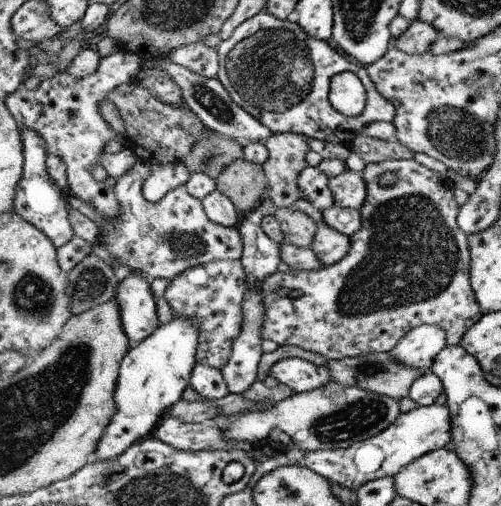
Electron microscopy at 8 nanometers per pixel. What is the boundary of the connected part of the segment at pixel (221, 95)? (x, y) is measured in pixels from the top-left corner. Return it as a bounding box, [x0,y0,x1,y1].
[158,63,272,144]

